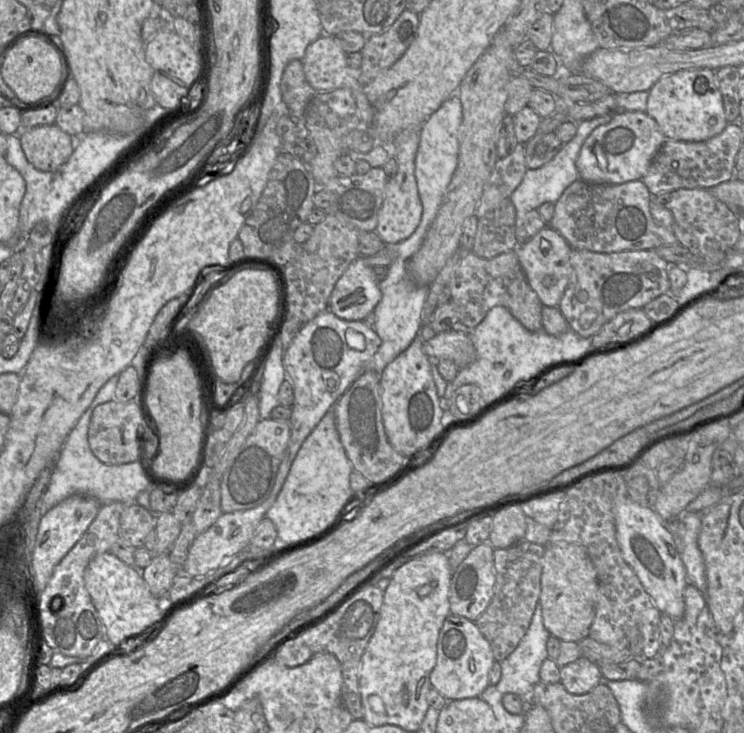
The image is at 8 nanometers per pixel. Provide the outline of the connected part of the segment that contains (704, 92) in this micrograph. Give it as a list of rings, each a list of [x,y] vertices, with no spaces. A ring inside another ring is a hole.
[[[679,70],[660,78],[650,89],[646,113],[659,125],[666,139],[700,142],[720,134],[728,124],[716,71]]]

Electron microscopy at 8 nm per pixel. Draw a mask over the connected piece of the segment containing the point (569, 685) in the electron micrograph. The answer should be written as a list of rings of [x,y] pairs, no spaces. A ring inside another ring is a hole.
[[[584,657],[560,668],[560,683],[574,695],[590,692],[601,683],[602,678],[600,667]]]

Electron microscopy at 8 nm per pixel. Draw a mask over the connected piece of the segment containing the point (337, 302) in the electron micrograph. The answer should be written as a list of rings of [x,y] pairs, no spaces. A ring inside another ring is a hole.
[[[357,257],[336,282],[329,298],[329,310],[346,321],[362,321],[373,312],[382,293],[373,267]]]

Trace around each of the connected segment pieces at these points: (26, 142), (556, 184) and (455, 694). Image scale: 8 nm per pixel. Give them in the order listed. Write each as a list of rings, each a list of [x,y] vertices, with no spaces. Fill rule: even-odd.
[[[56,124],[43,125],[19,132],[22,149],[27,160],[38,170],[54,171],[64,164],[76,147],[76,138],[61,130]]]
[[[614,113],[598,116],[589,120],[583,120],[578,123],[577,132],[574,138],[563,145],[557,155],[548,163],[537,169],[528,169],[520,185],[514,190],[510,196],[516,209],[516,239],[518,244],[523,244],[528,239],[525,230],[525,216],[534,209],[537,209],[545,202],[556,203],[562,196],[564,191],[575,181],[581,179],[581,175],[576,166],[576,161],[581,148],[594,129],[598,126],[611,121]]]
[[[451,613],[439,632],[437,661],[431,671],[430,682],[448,701],[480,697],[490,685],[489,673],[494,662],[492,648],[476,623]]]

